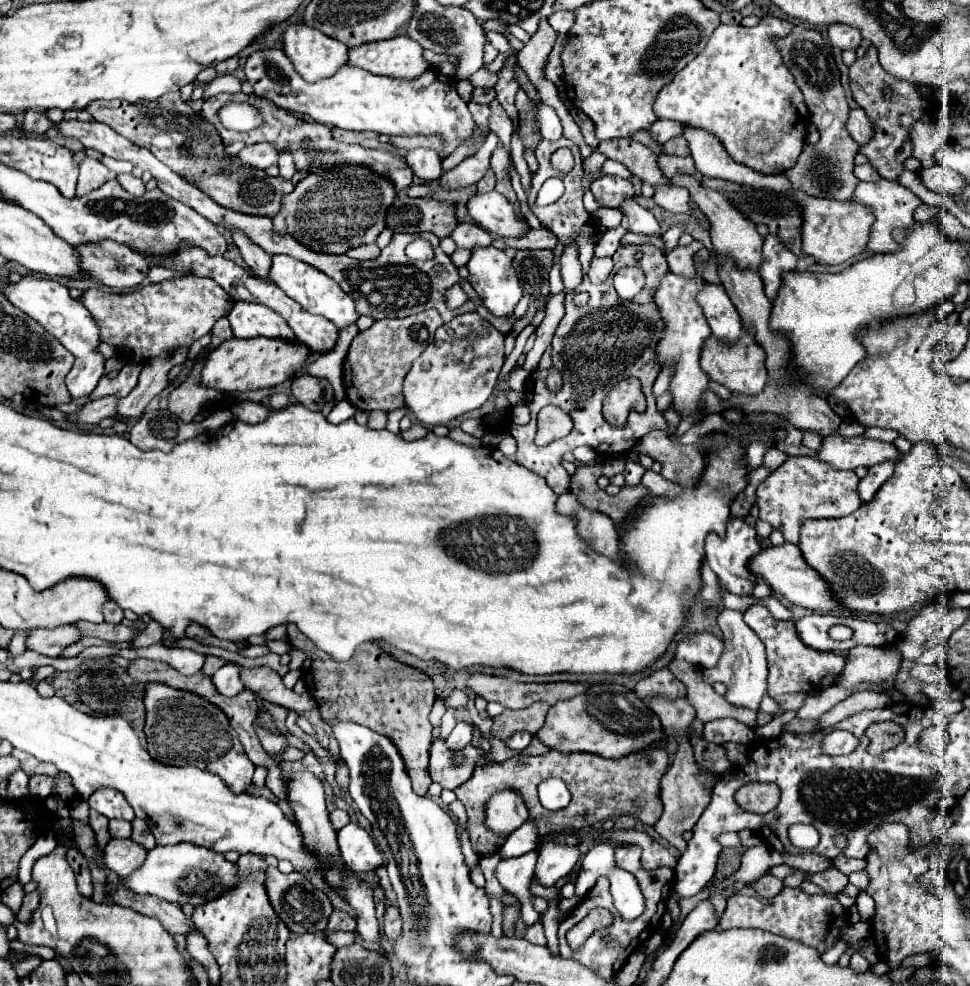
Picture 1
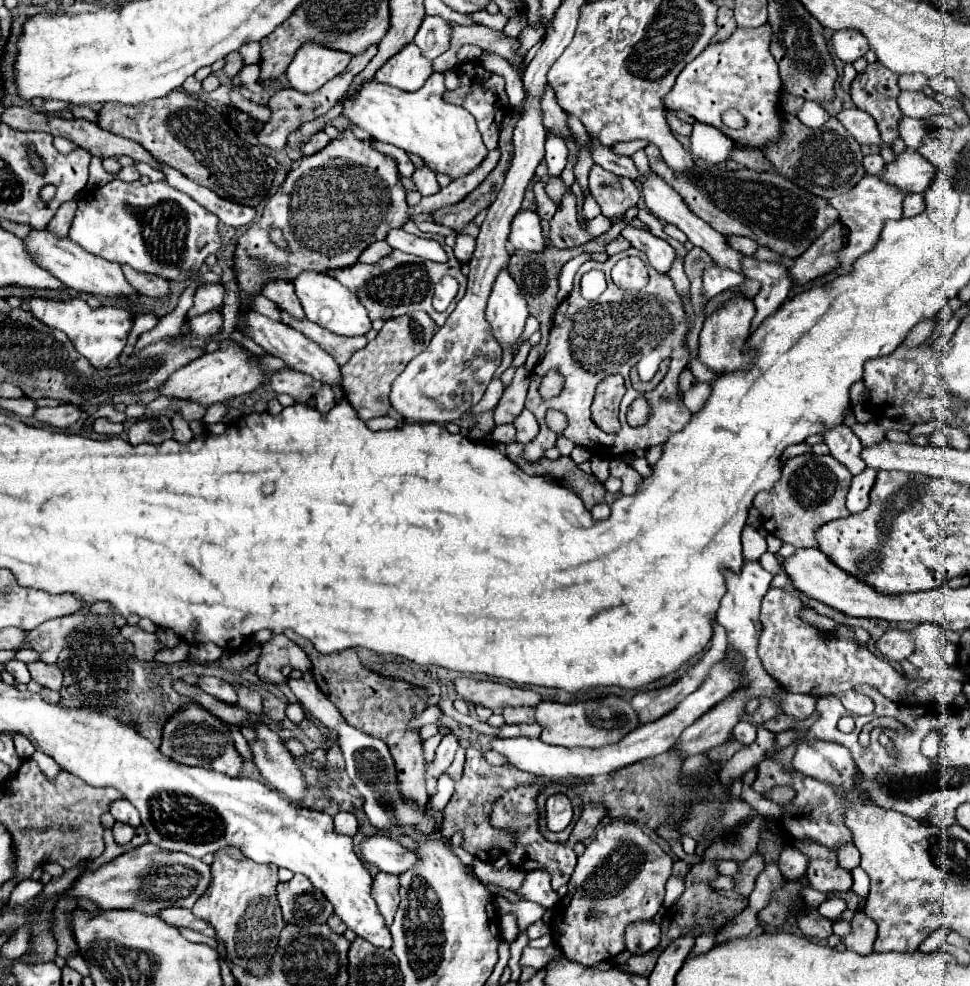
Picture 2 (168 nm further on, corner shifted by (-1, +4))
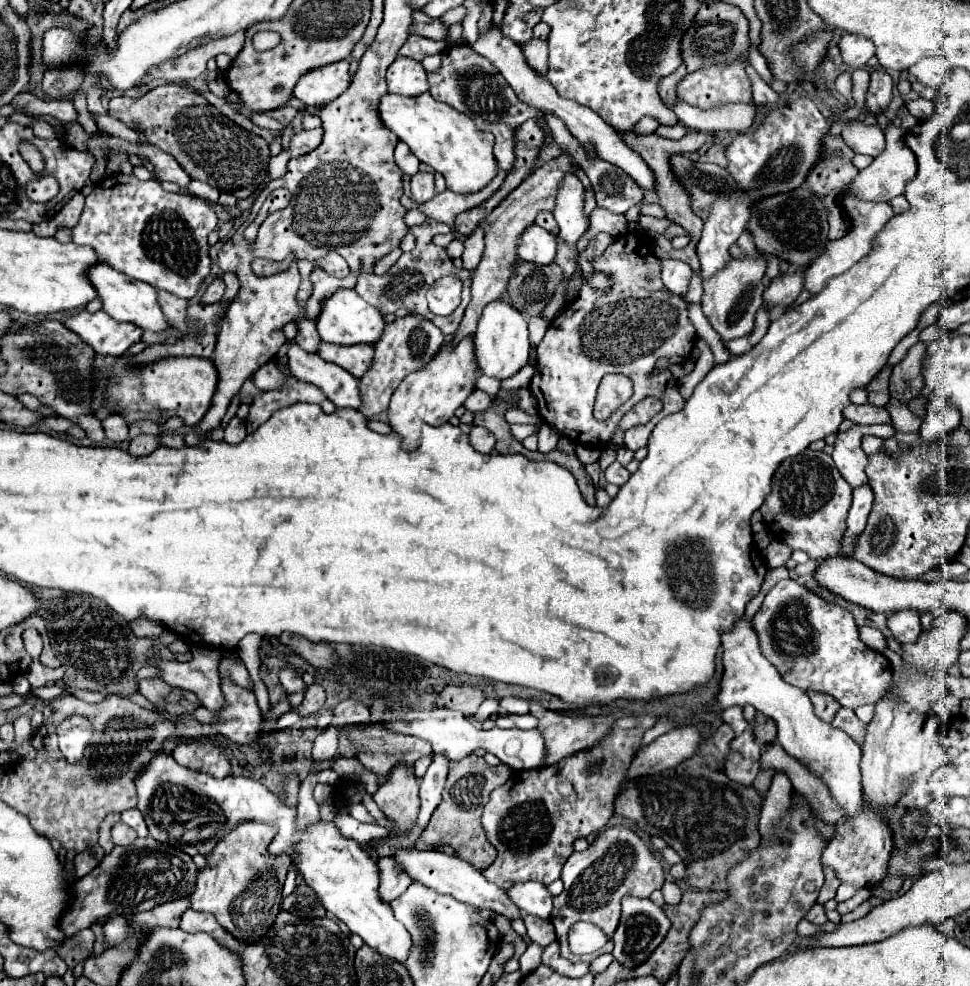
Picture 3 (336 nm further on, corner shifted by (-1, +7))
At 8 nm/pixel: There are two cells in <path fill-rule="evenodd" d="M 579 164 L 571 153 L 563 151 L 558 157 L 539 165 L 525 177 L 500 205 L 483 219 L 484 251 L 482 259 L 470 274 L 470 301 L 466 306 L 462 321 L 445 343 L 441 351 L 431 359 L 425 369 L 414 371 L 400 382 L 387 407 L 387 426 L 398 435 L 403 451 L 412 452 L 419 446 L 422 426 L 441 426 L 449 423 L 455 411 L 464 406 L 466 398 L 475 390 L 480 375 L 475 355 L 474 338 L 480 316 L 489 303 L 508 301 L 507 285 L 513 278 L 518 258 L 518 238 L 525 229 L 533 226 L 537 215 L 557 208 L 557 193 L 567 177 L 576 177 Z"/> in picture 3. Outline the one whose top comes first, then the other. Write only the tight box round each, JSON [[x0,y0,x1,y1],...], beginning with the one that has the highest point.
[[450,151,579,346],[387,337,479,452]]

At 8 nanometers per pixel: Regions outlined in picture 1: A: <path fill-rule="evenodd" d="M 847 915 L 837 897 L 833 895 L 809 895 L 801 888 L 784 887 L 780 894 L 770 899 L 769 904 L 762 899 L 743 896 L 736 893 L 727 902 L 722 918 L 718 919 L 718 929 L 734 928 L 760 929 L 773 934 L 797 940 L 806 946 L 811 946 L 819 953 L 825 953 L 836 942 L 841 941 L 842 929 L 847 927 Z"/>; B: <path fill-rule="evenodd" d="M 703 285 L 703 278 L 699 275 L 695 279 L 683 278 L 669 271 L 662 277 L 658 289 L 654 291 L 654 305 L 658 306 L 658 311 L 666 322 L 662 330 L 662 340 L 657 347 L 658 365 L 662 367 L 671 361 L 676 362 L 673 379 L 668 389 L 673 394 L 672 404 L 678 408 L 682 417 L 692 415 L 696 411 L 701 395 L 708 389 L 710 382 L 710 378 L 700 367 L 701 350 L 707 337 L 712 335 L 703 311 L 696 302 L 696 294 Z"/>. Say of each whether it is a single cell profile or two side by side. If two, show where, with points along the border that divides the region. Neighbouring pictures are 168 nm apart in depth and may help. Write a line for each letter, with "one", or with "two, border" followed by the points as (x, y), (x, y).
A: one
B: one

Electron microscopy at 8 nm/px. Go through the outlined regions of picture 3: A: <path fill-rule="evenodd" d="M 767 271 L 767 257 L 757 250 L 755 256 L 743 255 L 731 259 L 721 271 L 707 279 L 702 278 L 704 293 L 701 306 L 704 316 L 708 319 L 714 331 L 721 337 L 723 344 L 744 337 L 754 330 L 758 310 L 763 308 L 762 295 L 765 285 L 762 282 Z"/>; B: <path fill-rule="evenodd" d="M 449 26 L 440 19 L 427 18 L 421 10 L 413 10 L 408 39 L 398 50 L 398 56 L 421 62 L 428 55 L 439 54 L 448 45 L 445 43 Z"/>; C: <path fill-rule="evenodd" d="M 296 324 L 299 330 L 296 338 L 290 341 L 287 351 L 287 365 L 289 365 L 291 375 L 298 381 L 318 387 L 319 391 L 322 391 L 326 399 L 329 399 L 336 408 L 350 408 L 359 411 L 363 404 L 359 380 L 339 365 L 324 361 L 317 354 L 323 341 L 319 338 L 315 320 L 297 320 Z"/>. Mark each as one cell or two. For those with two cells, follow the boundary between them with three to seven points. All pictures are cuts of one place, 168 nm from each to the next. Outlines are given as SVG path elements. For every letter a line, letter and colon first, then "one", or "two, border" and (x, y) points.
A: one
B: two, border (409, 34), (419, 34), (427, 38), (444, 41)
C: two, border (293, 339), (307, 353), (316, 354)

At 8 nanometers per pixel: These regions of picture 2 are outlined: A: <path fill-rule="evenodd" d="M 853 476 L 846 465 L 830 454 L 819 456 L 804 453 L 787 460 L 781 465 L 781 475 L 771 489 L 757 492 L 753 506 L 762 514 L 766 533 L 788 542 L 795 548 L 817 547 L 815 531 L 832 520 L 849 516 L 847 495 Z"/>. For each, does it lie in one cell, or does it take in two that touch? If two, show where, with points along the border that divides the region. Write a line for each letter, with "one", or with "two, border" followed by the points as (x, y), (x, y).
A: one

